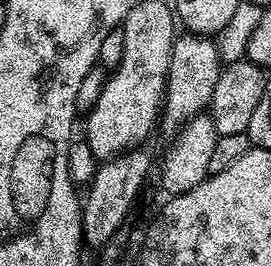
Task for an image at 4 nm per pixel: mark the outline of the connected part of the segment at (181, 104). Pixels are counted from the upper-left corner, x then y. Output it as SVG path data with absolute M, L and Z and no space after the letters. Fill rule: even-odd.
M189 33L177 36L172 45L165 99L158 121L159 132L169 139L175 138L184 126L207 110L221 68L219 46L211 38Z

